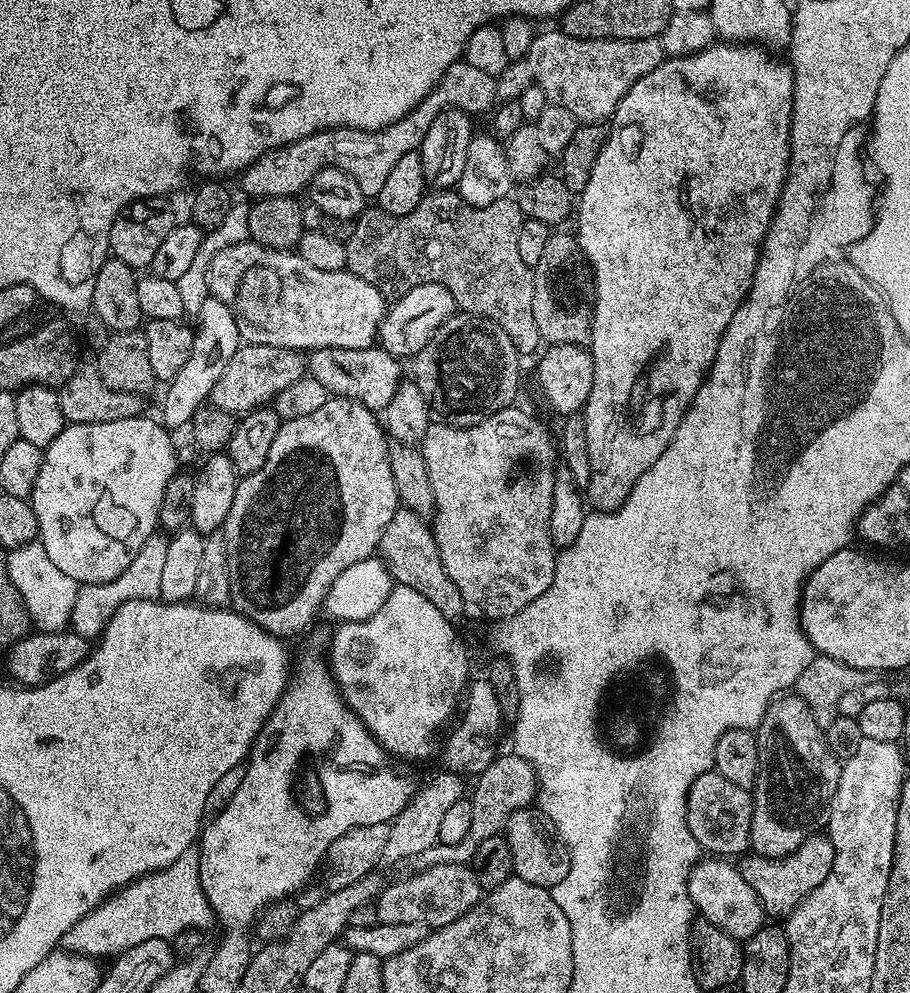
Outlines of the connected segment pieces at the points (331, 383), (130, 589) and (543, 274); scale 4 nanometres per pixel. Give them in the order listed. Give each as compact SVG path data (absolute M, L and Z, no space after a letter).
M379 346L371 348L314 348L306 356L307 375L318 378L333 397L357 400L374 413L379 413L399 390L401 361Z
M154 534L138 550L134 562L122 570L118 578L105 584L86 584L77 590L77 600L74 602L70 621L71 631L77 632L83 640L92 642L110 622L110 618L122 606L131 600L155 600L162 590L162 569L166 562L166 546L169 542L167 535Z
M556 230L549 235L546 250L534 269L534 323L545 345L589 343L592 334L592 306L590 296L584 293L584 280L580 277L582 253L571 231Z

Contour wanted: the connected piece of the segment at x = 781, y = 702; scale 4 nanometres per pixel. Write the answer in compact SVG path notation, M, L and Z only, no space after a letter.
M784 694L773 699L762 722L754 730L754 735L758 746L758 770L756 783L751 789L750 848L757 856L768 856L771 860L776 860L798 850L798 846L802 846L808 836L821 831L828 805L836 793L842 764L828 751L824 733L814 722L812 711L795 694Z

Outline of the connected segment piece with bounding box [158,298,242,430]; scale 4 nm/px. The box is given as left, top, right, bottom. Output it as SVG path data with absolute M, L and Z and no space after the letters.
M209 298L202 305L200 313L194 316L194 346L190 350L190 358L186 358L186 366L178 370L173 380L167 381L164 401L160 404L159 419L165 428L187 429L192 423L195 411L209 403L214 382L222 378L222 370L226 370L226 362L234 358L240 349L242 337L236 319L231 310L221 300Z

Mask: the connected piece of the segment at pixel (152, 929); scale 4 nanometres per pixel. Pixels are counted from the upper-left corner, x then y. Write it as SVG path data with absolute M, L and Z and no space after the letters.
M191 847L170 866L128 884L95 910L87 912L73 928L66 930L62 944L72 954L115 958L146 939L158 938L168 942L183 932L203 929L203 924L211 925L213 920L212 907L202 890L200 854Z

